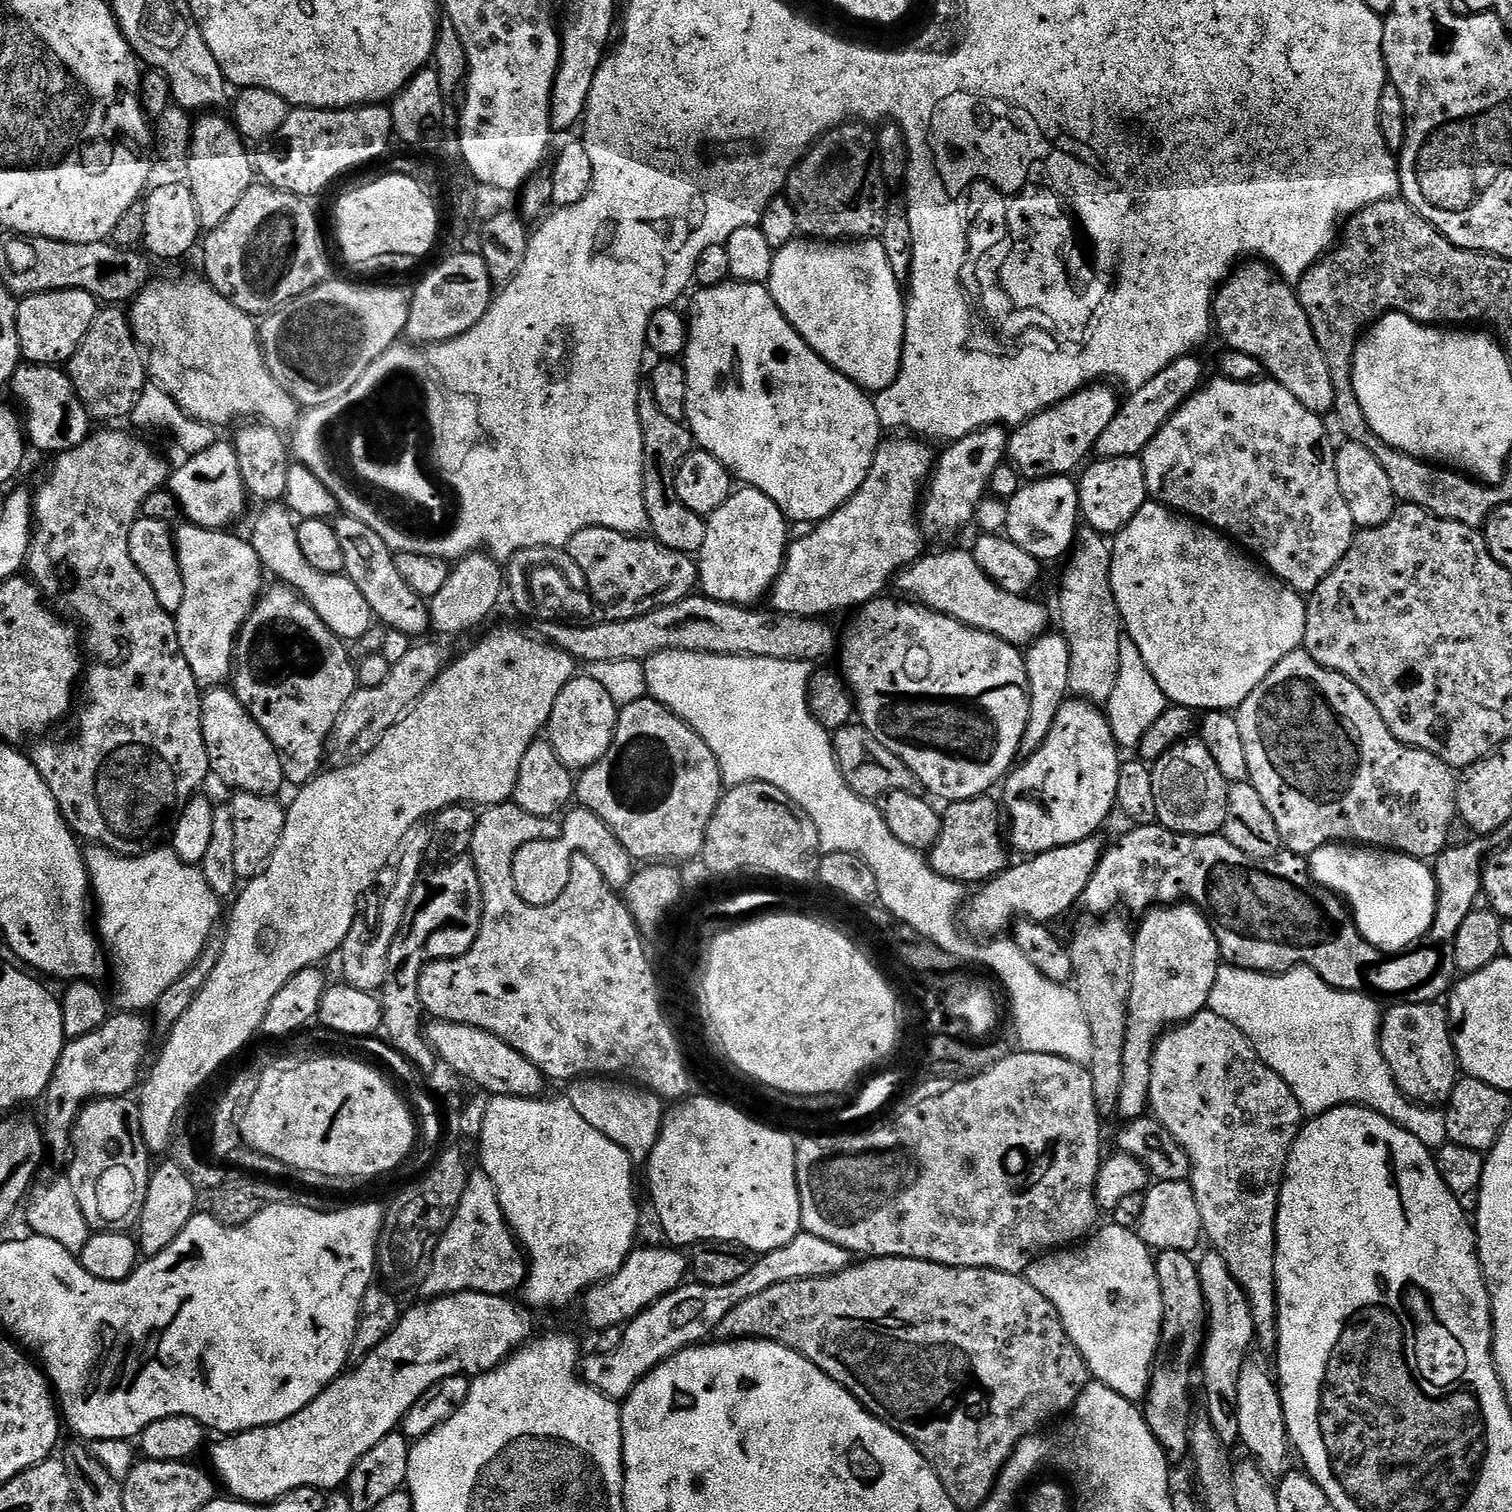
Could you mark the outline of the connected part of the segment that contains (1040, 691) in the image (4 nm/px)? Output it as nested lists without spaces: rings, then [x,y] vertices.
[[[1045,634],[1033,644],[1027,645],[1024,652],[1024,665],[1028,679],[1028,697],[1030,698],[1030,722],[1026,726],[1026,734],[1022,738],[1021,753],[1031,754],[1046,742],[1050,734],[1050,726],[1054,726],[1054,718],[1058,710],[1069,699],[1068,683],[1070,682],[1070,660],[1072,651],[1068,640],[1062,634]]]

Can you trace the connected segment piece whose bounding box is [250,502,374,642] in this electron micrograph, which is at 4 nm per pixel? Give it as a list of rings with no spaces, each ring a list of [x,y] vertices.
[[[287,503],[266,504],[259,510],[260,517],[252,524],[250,542],[265,571],[271,577],[276,576],[274,578],[279,583],[284,583],[294,589],[304,600],[308,601],[310,606],[313,606],[314,612],[322,618],[322,622],[326,623],[326,626],[341,640],[345,642],[359,640],[373,625],[374,617],[366,598],[359,593],[358,586],[350,582],[343,573],[324,574],[320,570],[315,570],[310,562],[306,562],[302,549],[298,547],[297,521]]]

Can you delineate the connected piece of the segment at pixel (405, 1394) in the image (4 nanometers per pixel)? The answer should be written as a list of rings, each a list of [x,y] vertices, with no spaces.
[[[459,1292],[454,1296],[438,1296],[429,1299],[428,1304],[416,1304],[412,1309],[405,1311],[401,1315],[400,1320],[394,1326],[394,1330],[389,1334],[387,1339],[383,1340],[373,1352],[367,1353],[363,1357],[364,1360],[356,1369],[345,1371],[336,1377],[314,1402],[310,1402],[298,1414],[294,1414],[290,1418],[286,1418],[281,1424],[271,1424],[268,1428],[252,1428],[248,1432],[237,1432],[235,1434],[225,1435],[212,1448],[212,1468],[215,1479],[219,1481],[229,1497],[246,1500],[249,1504],[266,1504],[273,1500],[278,1500],[282,1496],[287,1496],[290,1492],[297,1492],[300,1488],[319,1488],[321,1490],[336,1490],[336,1488],[347,1481],[348,1476],[354,1470],[354,1466],[362,1458],[362,1454],[366,1454],[370,1450],[374,1450],[374,1446],[378,1446],[378,1442],[382,1442],[382,1438],[386,1438],[391,1432],[397,1431],[401,1427],[404,1416],[414,1406],[414,1402],[418,1402],[418,1398],[422,1398],[422,1394],[426,1394],[426,1390],[430,1390],[430,1386],[434,1386],[438,1382],[442,1382],[451,1376],[466,1376],[475,1378],[481,1372],[489,1372],[494,1370],[503,1360],[507,1360],[509,1356],[518,1348],[524,1347],[528,1343],[532,1332],[532,1320],[529,1309],[520,1306],[516,1309],[511,1304],[508,1296],[495,1296],[494,1294],[482,1294],[481,1292]]]

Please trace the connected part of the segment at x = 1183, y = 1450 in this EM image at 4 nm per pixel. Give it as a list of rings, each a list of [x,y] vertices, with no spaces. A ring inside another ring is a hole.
[[[1166,1250],[1155,1257],[1156,1273],[1162,1290],[1164,1329],[1160,1332],[1162,1355],[1154,1368],[1152,1387],[1142,1404],[1144,1421],[1150,1426],[1156,1441],[1168,1453],[1169,1461],[1176,1462],[1189,1455],[1188,1439],[1192,1413],[1192,1367],[1197,1367],[1202,1356],[1208,1308],[1204,1304],[1202,1282],[1198,1278],[1198,1264],[1189,1253]]]

